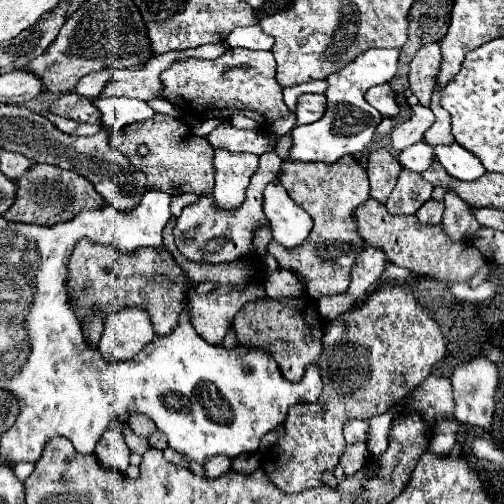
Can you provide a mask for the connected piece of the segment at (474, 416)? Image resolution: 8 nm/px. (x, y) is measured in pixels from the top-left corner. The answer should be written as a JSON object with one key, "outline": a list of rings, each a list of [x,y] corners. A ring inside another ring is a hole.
{"outline":[[[485,356],[473,358],[471,362],[455,368],[455,372],[451,376],[451,384],[453,384],[453,396],[455,396],[455,418],[459,422],[465,422],[465,424],[471,424],[471,426],[489,428],[491,422],[493,422],[495,392],[497,392],[497,384],[499,384],[497,366]]]}

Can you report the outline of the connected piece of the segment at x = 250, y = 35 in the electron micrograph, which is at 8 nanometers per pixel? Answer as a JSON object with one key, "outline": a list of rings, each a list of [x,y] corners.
{"outline":[[[243,26],[235,28],[227,38],[225,44],[231,48],[249,48],[249,50],[267,50],[267,34],[257,26]]]}

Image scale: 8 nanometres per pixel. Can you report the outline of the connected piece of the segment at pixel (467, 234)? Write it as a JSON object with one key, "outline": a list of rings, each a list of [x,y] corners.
{"outline":[[[445,192],[445,212],[443,212],[443,222],[441,228],[447,234],[449,240],[469,240],[477,230],[479,222],[473,218],[469,204],[461,202],[455,192]]]}

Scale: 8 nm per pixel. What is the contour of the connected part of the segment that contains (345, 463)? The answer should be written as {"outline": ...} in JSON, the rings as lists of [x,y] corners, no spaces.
{"outline":[[[353,444],[347,446],[345,452],[339,458],[339,466],[343,468],[345,476],[353,476],[357,474],[365,464],[367,464],[367,446],[365,444]]]}

